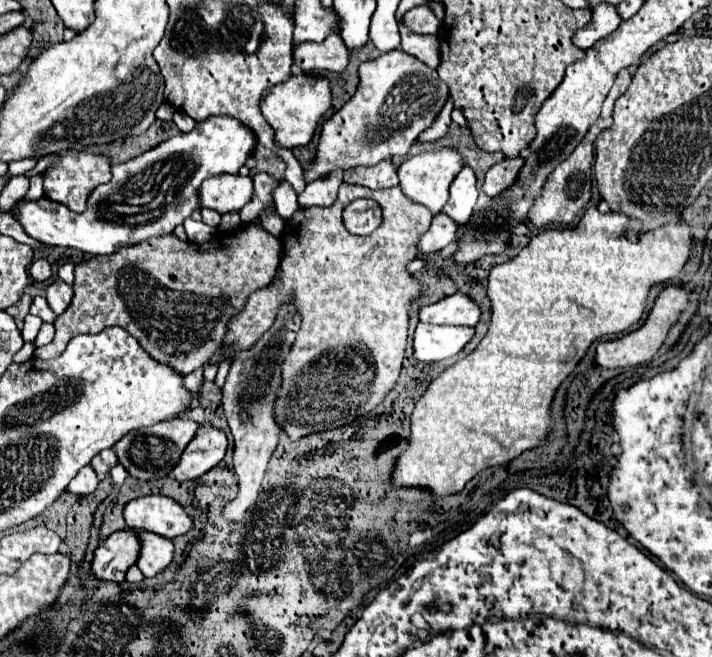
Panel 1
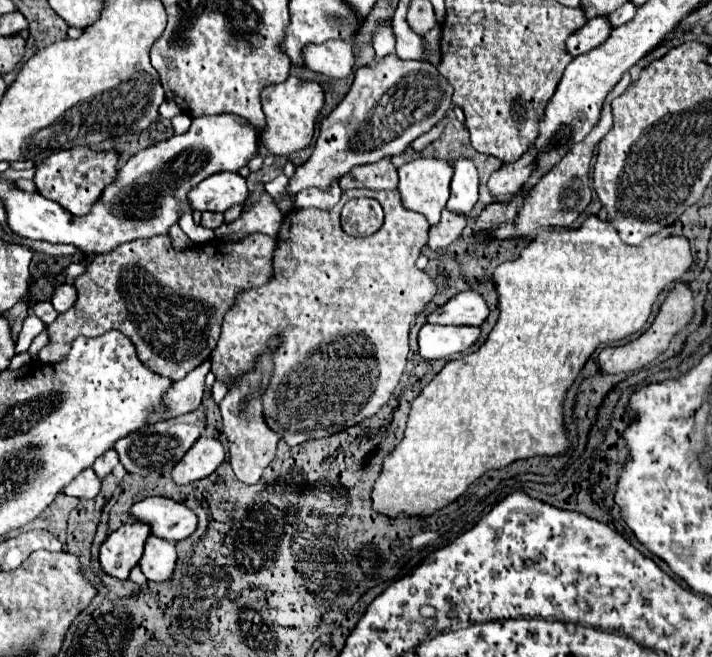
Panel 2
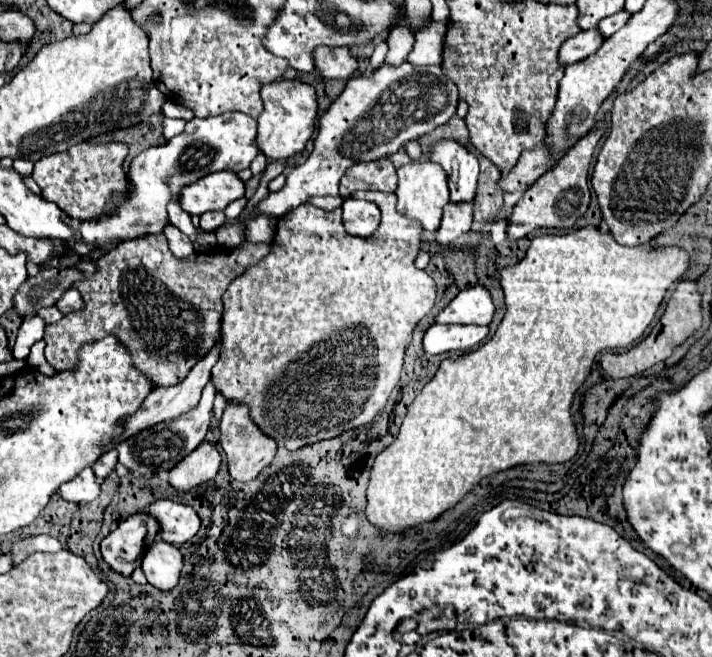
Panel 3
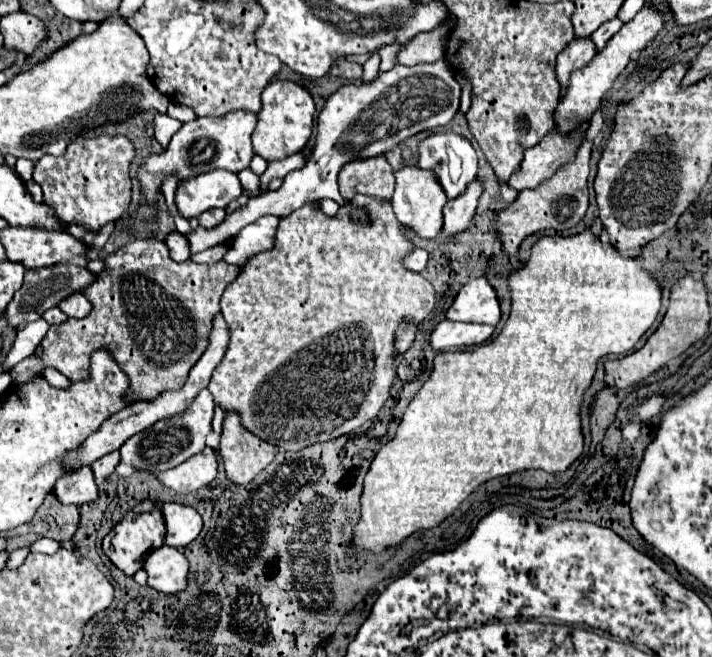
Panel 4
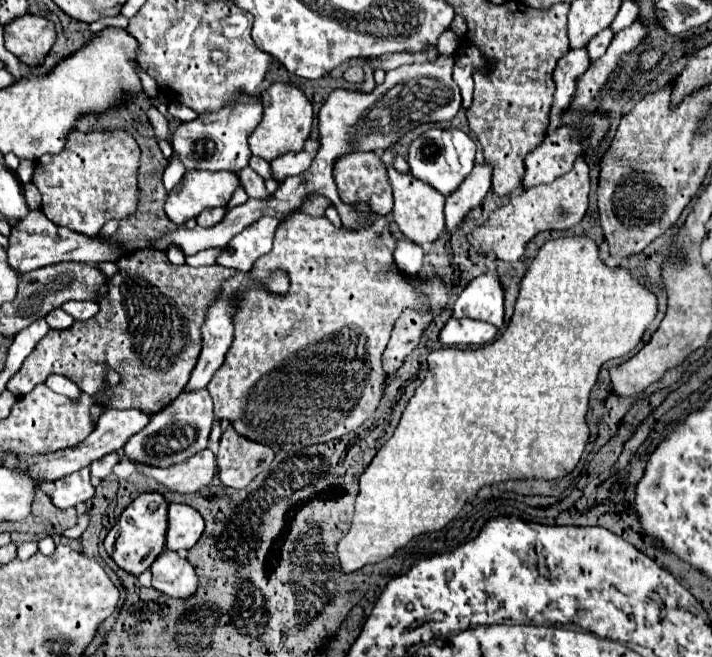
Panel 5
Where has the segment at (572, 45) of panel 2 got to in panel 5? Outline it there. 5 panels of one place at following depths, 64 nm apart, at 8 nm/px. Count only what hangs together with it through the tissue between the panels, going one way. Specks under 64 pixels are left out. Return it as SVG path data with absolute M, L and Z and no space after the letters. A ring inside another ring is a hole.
M586 48L570 50L564 58L558 60L558 66L554 70L554 102L550 108L550 118L560 116L572 102L572 92L576 90L576 80L588 70L588 54Z

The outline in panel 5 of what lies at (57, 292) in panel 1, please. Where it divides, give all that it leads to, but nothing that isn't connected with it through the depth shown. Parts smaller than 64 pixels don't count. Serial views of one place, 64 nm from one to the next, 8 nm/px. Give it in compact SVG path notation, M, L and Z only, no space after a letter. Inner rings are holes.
M68 302L62 306L62 310L68 312L70 316L74 316L76 320L84 322L84 320L90 320L92 316L96 316L98 304L96 302Z

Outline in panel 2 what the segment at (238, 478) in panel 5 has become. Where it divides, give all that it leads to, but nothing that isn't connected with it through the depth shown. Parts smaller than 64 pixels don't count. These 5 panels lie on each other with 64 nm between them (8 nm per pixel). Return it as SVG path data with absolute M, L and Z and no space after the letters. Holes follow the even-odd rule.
M270 352L262 356L262 360L256 366L256 372L250 372L242 378L242 382L232 388L226 398L220 404L222 412L222 434L228 440L228 452L230 452L230 466L236 474L236 478L244 484L258 484L262 478L264 468L274 460L276 456L276 444L278 436L268 428L268 424L262 418L262 400L260 392L268 386L272 376L272 362L270 362Z

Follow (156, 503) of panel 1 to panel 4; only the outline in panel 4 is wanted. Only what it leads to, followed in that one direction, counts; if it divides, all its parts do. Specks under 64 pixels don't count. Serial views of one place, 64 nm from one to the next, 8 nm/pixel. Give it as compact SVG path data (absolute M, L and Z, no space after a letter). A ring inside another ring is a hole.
M162 504L166 520L166 544L172 548L186 548L202 530L202 516L184 504Z

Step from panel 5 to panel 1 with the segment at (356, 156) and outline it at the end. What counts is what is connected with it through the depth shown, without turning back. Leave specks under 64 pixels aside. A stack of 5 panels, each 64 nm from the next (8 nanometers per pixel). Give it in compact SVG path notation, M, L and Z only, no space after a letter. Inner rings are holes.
M382 160L376 166L356 166L352 170L344 172L344 182L346 184L358 184L366 186L372 190L382 190L382 188L392 188L398 184L396 176L396 166L390 160Z

